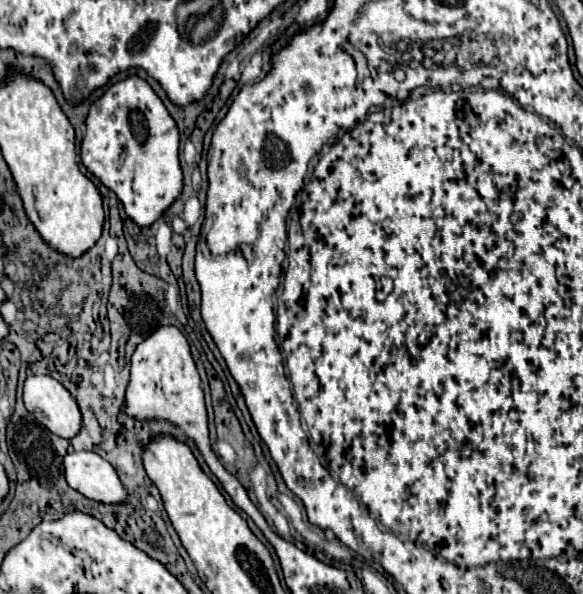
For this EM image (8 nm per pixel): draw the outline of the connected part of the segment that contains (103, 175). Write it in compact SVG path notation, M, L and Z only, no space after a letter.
M129 76L97 98L87 114L81 162L123 202L127 216L139 226L153 224L181 194L179 128L147 80Z

